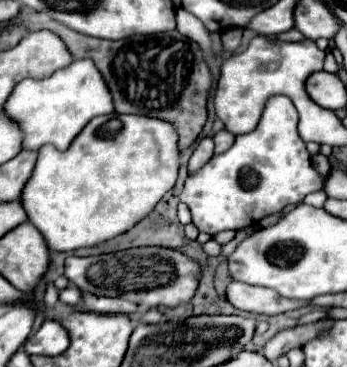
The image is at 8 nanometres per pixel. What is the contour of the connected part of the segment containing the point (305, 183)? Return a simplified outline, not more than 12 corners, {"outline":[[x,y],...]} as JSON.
{"outline":[[284,95],[186,179],[198,231],[256,225],[324,189]]}

